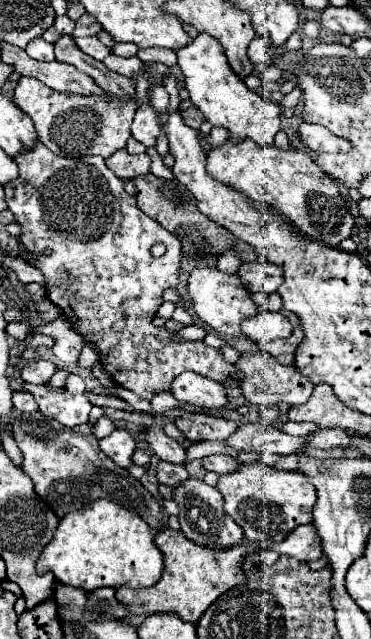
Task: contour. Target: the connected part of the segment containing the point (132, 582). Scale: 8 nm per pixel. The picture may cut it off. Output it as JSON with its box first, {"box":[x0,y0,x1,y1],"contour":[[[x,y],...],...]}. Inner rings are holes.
{"box":[37,499,163,591],"contour":[[[97,499],[93,503],[89,503],[87,507],[83,507],[81,511],[73,511],[69,515],[65,515],[59,521],[59,527],[49,543],[49,547],[45,547],[45,551],[41,553],[41,559],[37,561],[37,571],[39,573],[47,573],[51,571],[55,575],[55,579],[63,585],[71,585],[83,591],[95,591],[101,587],[149,587],[155,585],[161,579],[163,573],[163,559],[161,559],[161,551],[157,551],[157,545],[153,541],[153,533],[149,531],[149,527],[145,525],[145,521],[137,515],[133,515],[131,511],[127,511],[125,507],[111,503],[107,499]]]}

